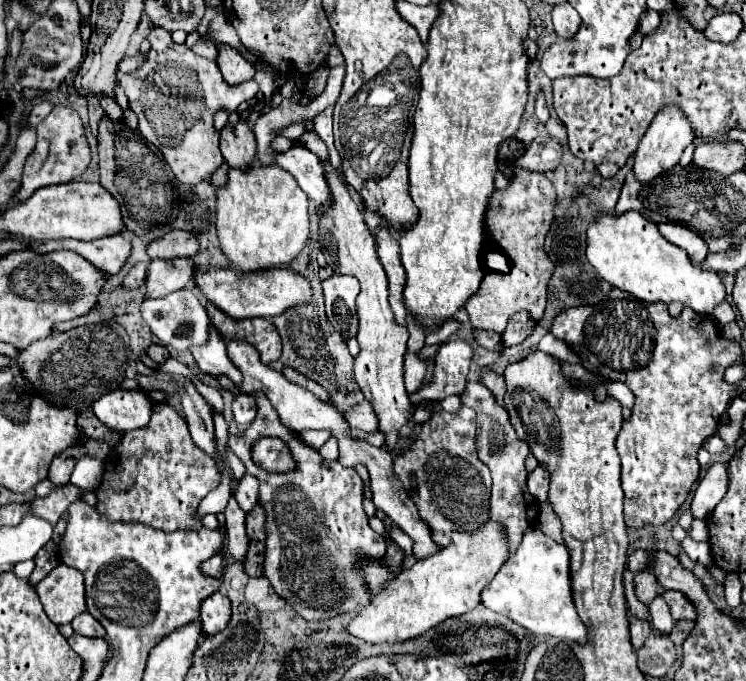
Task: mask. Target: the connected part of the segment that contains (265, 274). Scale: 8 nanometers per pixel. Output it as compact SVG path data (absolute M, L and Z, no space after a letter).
M209 266L203 270L195 268L193 278L203 296L219 310L225 310L225 314L229 314L231 318L273 318L291 306L307 304L311 300L309 282L285 268L261 270L261 274L237 274L237 270L233 270L231 266Z

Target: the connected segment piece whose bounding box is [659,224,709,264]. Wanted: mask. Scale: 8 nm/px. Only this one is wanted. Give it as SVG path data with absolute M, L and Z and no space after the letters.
M659 224L659 232L663 234L665 240L673 242L679 248L685 248L687 254L689 254L689 260L693 264L701 264L705 260L705 256L709 254L709 250L705 246L705 240L699 234L695 234L693 230L687 230L685 226L679 226L679 224Z

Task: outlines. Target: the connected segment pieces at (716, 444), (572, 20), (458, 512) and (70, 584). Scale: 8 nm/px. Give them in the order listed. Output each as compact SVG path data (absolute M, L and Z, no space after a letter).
M713 435L707 439L703 447L712 455L721 454L728 448L725 442L723 442L721 438L716 437L716 435Z
M569 2L553 6L551 18L553 18L553 28L559 38L571 38L581 24L579 14L575 12L575 8Z
M467 406L459 412L431 412L431 418L421 424L417 442L393 458L397 480L405 486L411 502L431 530L433 542L445 548L451 542L451 530L479 530L489 520L491 474L475 452L475 412Z
M59 564L35 586L43 610L53 624L69 624L75 616L85 612L83 574L75 568Z

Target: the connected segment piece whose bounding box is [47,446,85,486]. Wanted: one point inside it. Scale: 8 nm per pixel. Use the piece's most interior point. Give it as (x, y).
(62, 466)

